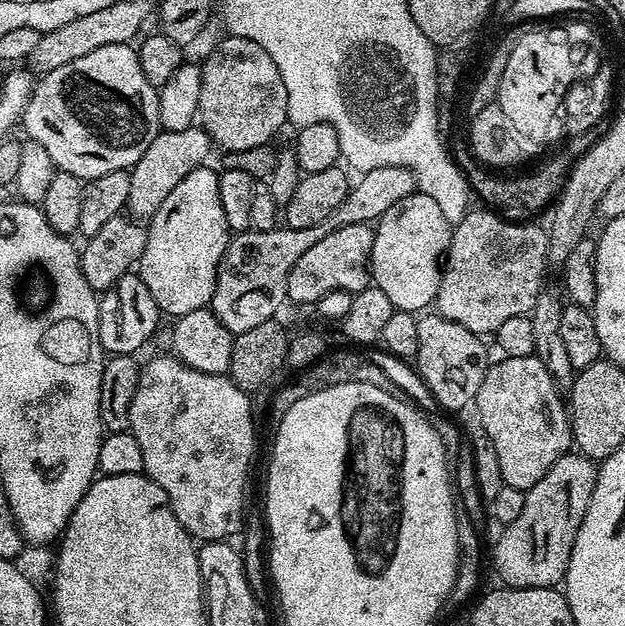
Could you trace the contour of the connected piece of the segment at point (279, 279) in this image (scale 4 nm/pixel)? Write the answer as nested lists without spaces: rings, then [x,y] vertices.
[[[387,166],[365,171],[357,184],[349,189],[345,200],[316,225],[290,229],[277,226],[268,230],[246,230],[235,233],[217,271],[215,290],[210,309],[234,336],[248,332],[271,321],[287,301],[290,269],[309,248],[346,224],[373,223],[397,202],[415,193],[418,180],[412,170],[401,166]]]

